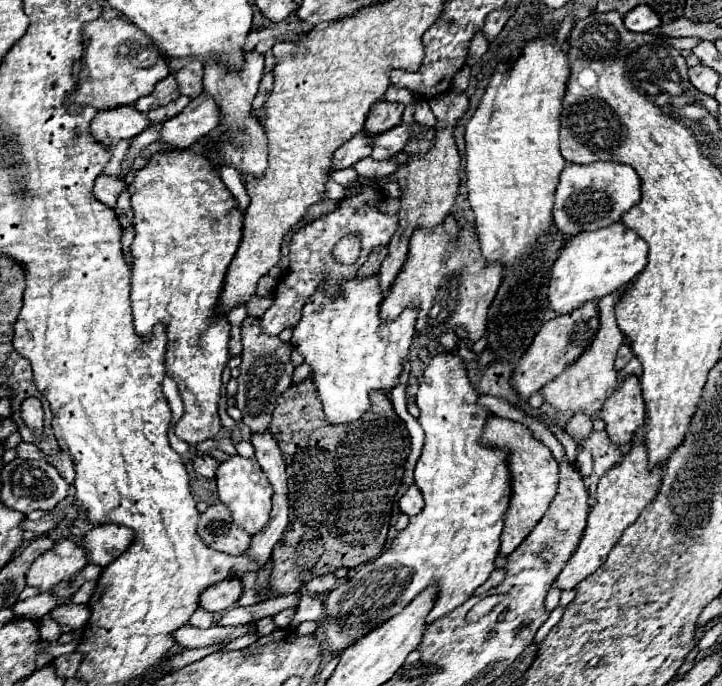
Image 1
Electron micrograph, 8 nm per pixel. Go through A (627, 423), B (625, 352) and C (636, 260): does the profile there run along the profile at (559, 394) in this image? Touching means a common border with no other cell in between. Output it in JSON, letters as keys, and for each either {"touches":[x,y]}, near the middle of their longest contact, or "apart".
{"A":{"touches":[606,399]},"B":{"touches":[616,356]},"C":{"touches":[609,294]}}

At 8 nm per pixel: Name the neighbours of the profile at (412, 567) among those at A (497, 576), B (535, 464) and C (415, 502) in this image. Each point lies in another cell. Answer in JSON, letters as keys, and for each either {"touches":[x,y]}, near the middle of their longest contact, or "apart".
{"A":{"touches":[487,578]},"B":{"touches":[509,478]},"C":{"touches":[422,498]}}

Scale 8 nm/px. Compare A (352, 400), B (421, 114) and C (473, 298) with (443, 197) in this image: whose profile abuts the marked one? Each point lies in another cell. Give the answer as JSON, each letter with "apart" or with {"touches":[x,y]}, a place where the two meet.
{"A":{"touches":[379,287]},"B":{"touches":[432,112]},"C":{"touches":[407,256]}}

